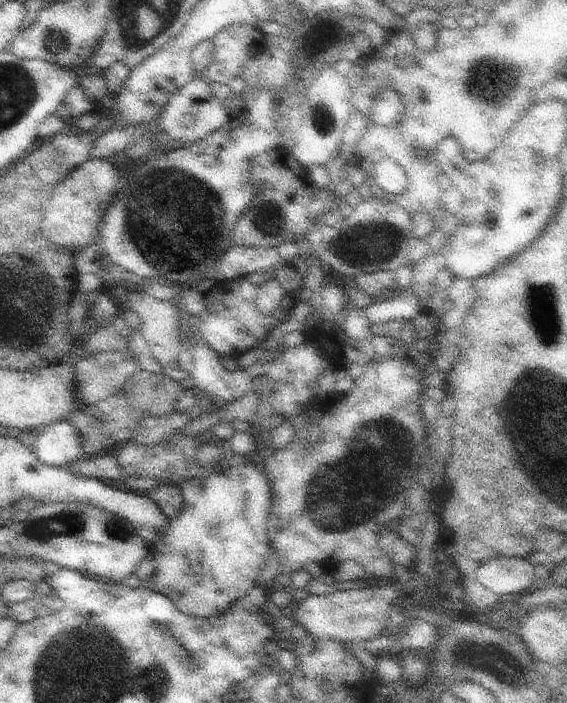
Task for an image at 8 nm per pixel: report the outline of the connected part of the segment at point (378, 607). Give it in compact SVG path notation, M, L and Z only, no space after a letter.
M370 586L370 588L358 588L330 592L324 596L309 594L306 600L295 604L290 611L290 619L294 623L301 624L307 634L323 640L342 640L342 642L361 643L380 638L388 626L388 616L392 605L399 595L392 586Z

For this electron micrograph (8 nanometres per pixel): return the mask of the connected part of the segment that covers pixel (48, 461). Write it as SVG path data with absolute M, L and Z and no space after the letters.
M67 419L43 428L35 435L31 449L40 462L50 467L68 467L86 458L83 446L78 428Z

